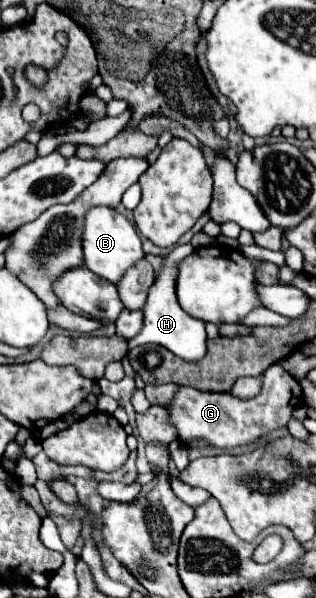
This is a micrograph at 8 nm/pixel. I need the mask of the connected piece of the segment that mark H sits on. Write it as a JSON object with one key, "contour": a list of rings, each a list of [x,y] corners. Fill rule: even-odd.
{"contour":[[[179,245],[171,253],[165,255],[163,267],[155,275],[155,281],[149,287],[149,293],[147,293],[147,303],[143,307],[145,325],[133,339],[127,341],[127,351],[131,351],[133,347],[139,347],[139,345],[155,343],[155,345],[161,345],[161,347],[169,349],[171,353],[175,353],[177,357],[181,357],[185,361],[199,361],[201,357],[205,357],[205,353],[207,353],[205,323],[201,319],[195,319],[189,313],[185,313],[181,309],[179,301],[177,301],[177,295],[175,295],[175,283],[177,283],[175,277],[179,273],[179,263],[191,253],[193,253],[193,245]]]}

